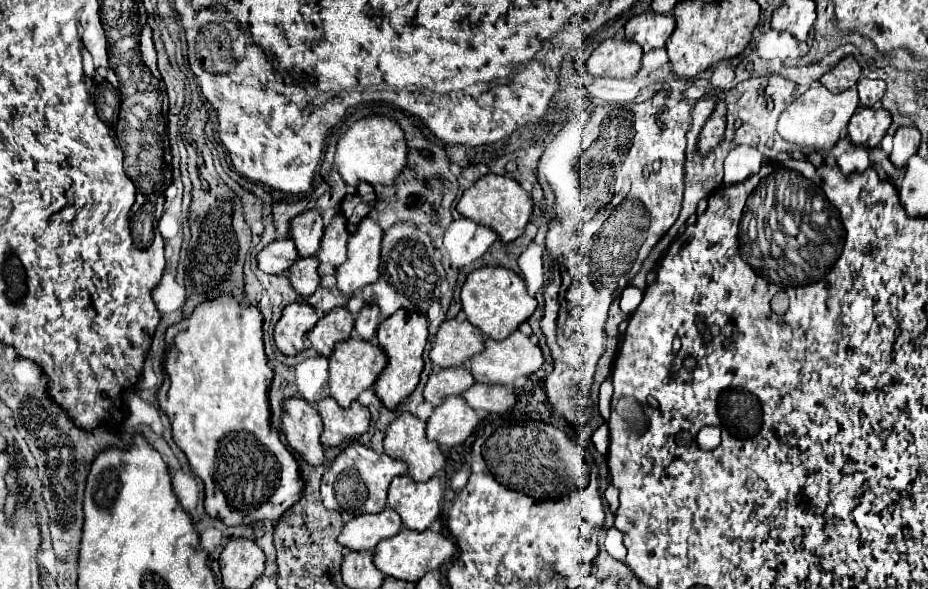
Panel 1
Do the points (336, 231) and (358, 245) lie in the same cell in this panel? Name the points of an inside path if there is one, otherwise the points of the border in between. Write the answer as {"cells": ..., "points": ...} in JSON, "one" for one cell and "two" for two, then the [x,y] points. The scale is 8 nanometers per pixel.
{"cells":"two","points":[[335,275],[336,269],[340,267],[342,263],[346,262],[347,244],[349,238],[351,237],[351,234]]}

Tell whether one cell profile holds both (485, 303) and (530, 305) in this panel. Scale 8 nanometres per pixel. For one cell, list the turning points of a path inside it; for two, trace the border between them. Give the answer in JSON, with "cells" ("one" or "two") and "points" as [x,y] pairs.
{"cells":"one","points":[[493,295],[504,300]]}

